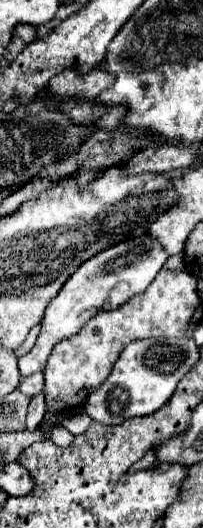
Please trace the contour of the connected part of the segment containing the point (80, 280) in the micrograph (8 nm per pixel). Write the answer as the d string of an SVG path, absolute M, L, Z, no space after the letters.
M140 235L136 239L128 239L124 243L118 243L116 247L110 247L108 251L102 251L94 255L92 259L84 261L78 271L64 283L60 293L52 299L48 305L44 319L42 319L42 331L38 335L36 345L26 357L18 359L18 369L20 373L32 375L38 371L44 371L48 357L52 355L52 349L64 341L70 339L72 335L80 333L80 329L88 323L92 315L96 315L100 309L104 311L114 311L122 307L126 301L130 301L134 295L144 293L148 285L154 281L158 271L162 269L164 261L168 255L156 247L156 243L148 243L146 235Z

